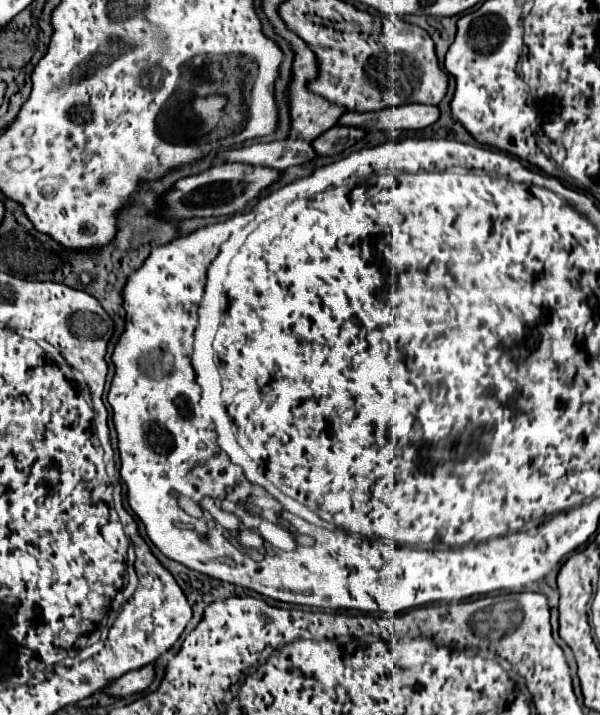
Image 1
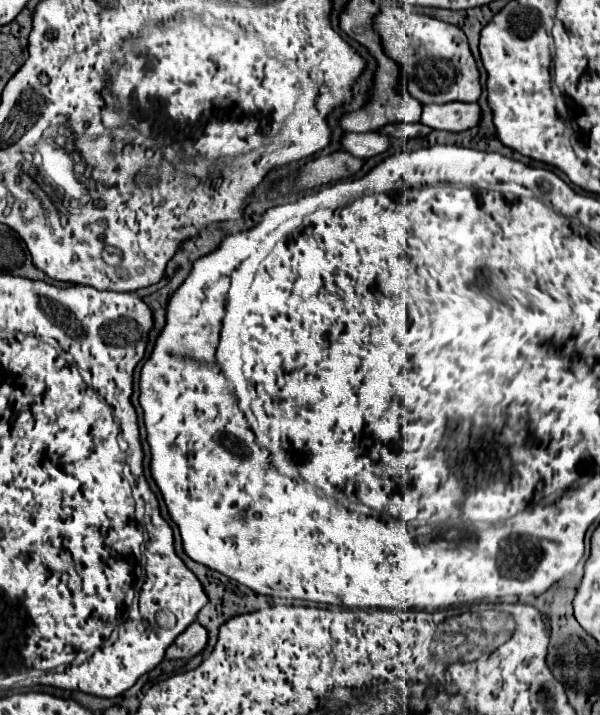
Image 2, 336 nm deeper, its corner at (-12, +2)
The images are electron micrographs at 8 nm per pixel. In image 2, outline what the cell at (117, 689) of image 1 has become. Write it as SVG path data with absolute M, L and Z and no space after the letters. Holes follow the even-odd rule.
M194 622L186 632L180 634L178 640L174 640L174 644L166 650L166 658L168 660L188 660L192 656L196 656L198 652L202 652L202 648L206 646L208 634L206 630Z

